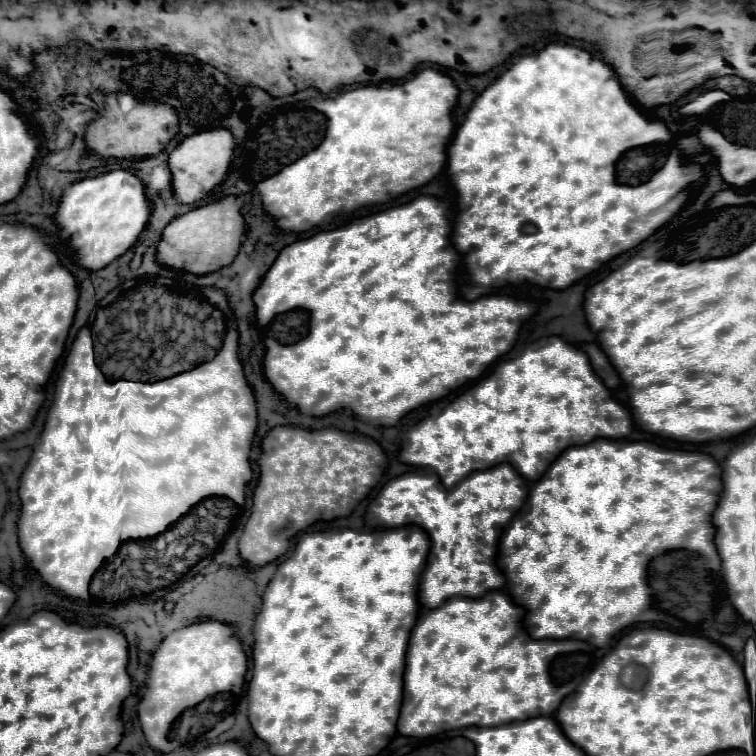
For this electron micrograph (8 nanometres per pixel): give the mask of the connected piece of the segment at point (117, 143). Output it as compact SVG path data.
M113 93L107 97L105 115L97 121L91 121L87 127L85 143L89 151L101 157L121 157L121 159L141 159L149 155L157 155L165 149L165 145L177 135L179 131L179 117L177 111L159 101L141 103L127 93Z

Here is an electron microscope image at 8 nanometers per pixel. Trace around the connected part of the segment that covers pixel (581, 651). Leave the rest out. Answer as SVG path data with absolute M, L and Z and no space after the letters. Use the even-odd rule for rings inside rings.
M507 591L487 593L485 597L479 597L479 599L477 597L453 597L435 609L427 609L423 613L423 617L417 621L417 625L411 633L411 639L409 639L407 667L405 667L405 695L403 695L399 723L397 723L399 733L407 735L407 737L431 737L431 735L437 735L443 731L471 727L471 725L495 727L495 725L503 725L503 723L511 723L511 721L525 721L525 719L539 717L539 715L553 715L559 709L561 701L571 691L577 689L577 685L581 683L581 673L585 679L585 675L597 665L597 661L599 661L599 657L595 657L597 649L581 639L541 639L541 641L533 639L523 627L523 617L525 617L525 609L521 605L517 605Z

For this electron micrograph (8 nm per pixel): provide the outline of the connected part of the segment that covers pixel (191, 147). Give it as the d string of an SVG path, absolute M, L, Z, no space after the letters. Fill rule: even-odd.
M211 129L211 131L201 131L201 133L187 137L169 155L175 197L181 203L199 201L205 193L209 193L215 185L223 181L223 177L227 175L229 163L233 159L233 151L235 151L235 137L229 129Z

